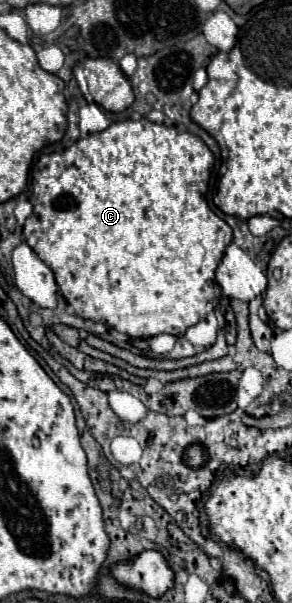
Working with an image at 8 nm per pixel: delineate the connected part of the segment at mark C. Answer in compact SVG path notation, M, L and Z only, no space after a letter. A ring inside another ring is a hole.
M142 117L140 121L132 121L132 119L118 121L118 123L112 123L106 131L92 133L84 139L78 139L64 153L48 155L48 165L46 165L46 155L42 155L36 161L32 169L32 195L30 195L30 203L34 211L24 223L24 237L26 237L26 243L34 249L34 253L54 271L62 297L74 307L78 317L100 321L106 327L112 327L118 333L126 333L132 339L154 337L160 333L170 333L178 337L178 335L184 335L188 327L202 321L214 309L214 301L216 301L214 271L222 259L222 253L232 243L232 229L226 221L222 221L218 215L212 213L200 189L208 185L212 165L214 165L214 155L200 137L188 131L178 131L176 127L152 123L146 117Z

